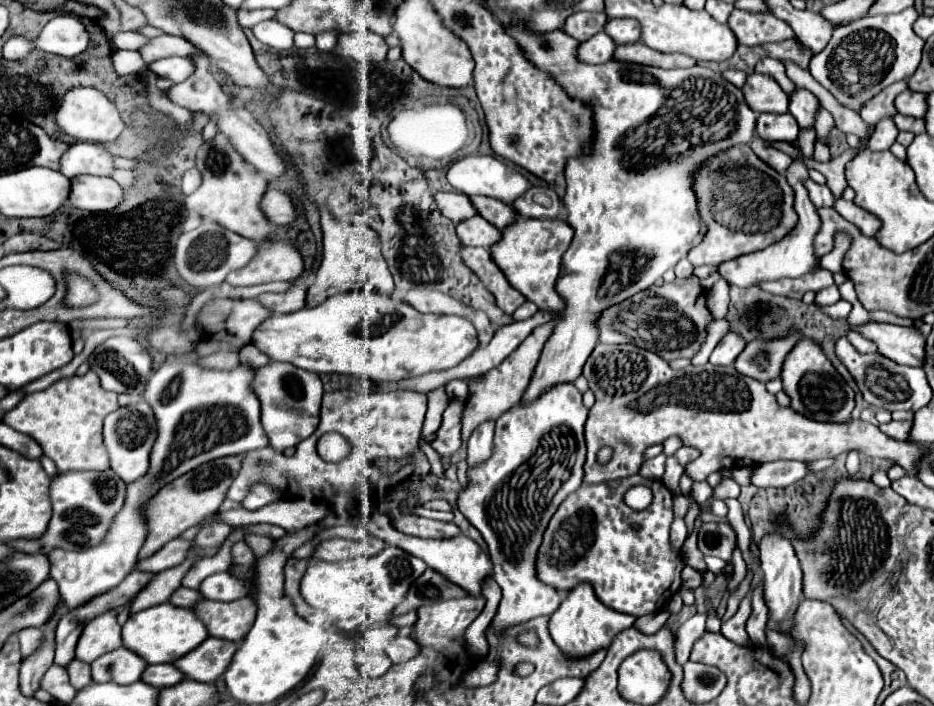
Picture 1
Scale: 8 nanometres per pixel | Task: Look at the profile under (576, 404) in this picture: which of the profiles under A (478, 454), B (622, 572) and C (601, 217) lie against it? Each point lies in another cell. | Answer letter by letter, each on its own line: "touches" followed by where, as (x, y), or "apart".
A: touches (491, 448)
B: touches (542, 543)
C: touches (547, 390)

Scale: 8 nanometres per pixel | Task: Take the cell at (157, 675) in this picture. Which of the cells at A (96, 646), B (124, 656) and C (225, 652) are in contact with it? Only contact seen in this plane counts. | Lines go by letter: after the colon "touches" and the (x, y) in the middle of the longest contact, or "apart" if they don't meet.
A: apart
B: touches (142, 671)
C: touches (179, 670)

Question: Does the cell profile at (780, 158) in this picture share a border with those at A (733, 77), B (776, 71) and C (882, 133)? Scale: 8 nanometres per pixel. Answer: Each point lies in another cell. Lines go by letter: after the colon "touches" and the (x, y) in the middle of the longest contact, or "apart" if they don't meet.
A: apart
B: apart
C: apart

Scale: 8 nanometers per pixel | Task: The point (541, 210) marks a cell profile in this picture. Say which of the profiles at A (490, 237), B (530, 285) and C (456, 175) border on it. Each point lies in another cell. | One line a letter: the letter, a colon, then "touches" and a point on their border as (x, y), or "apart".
A: apart
B: touches (537, 218)
C: touches (520, 195)

